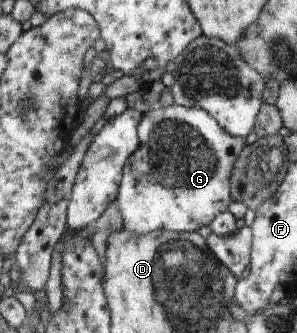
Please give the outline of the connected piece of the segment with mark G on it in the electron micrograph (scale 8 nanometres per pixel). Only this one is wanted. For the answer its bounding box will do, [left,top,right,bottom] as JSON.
[117,105,251,235]

